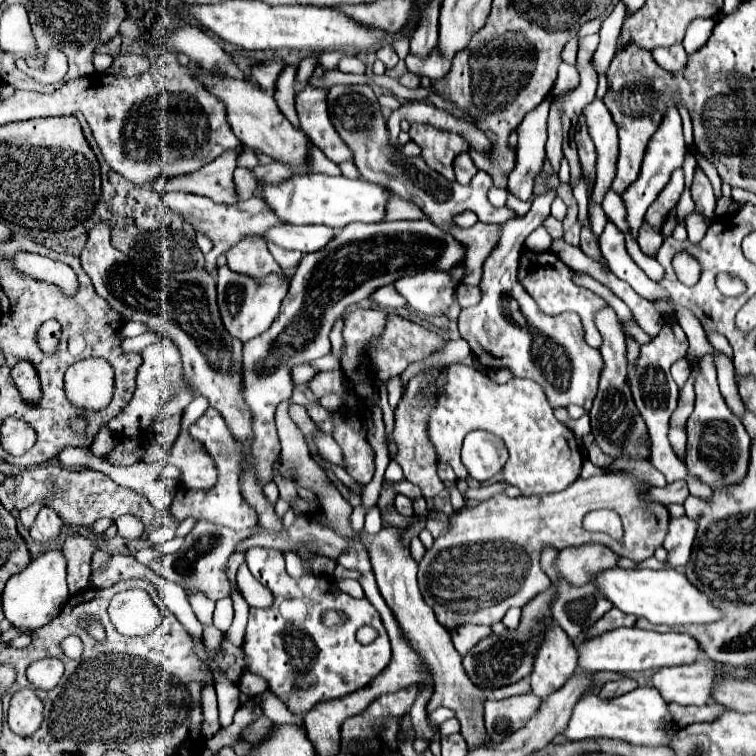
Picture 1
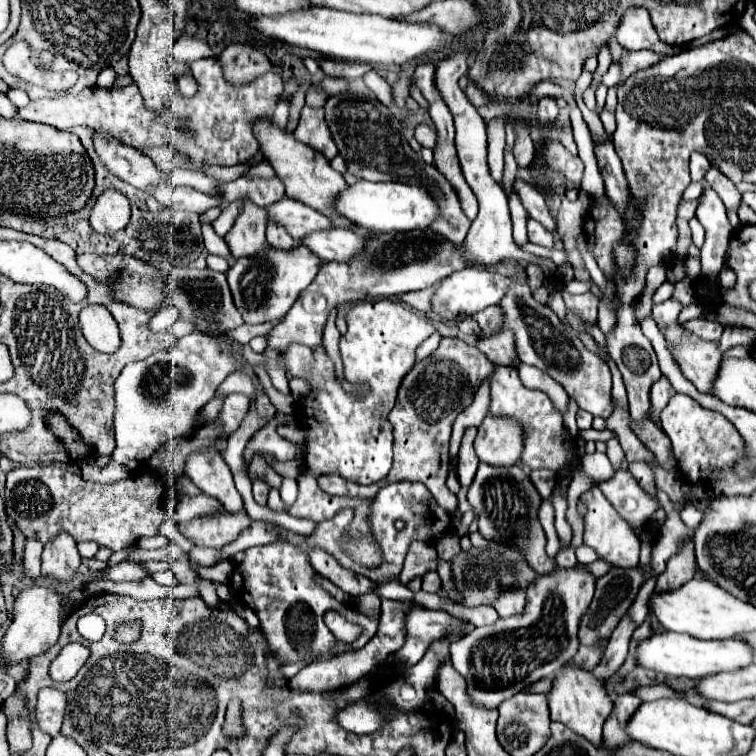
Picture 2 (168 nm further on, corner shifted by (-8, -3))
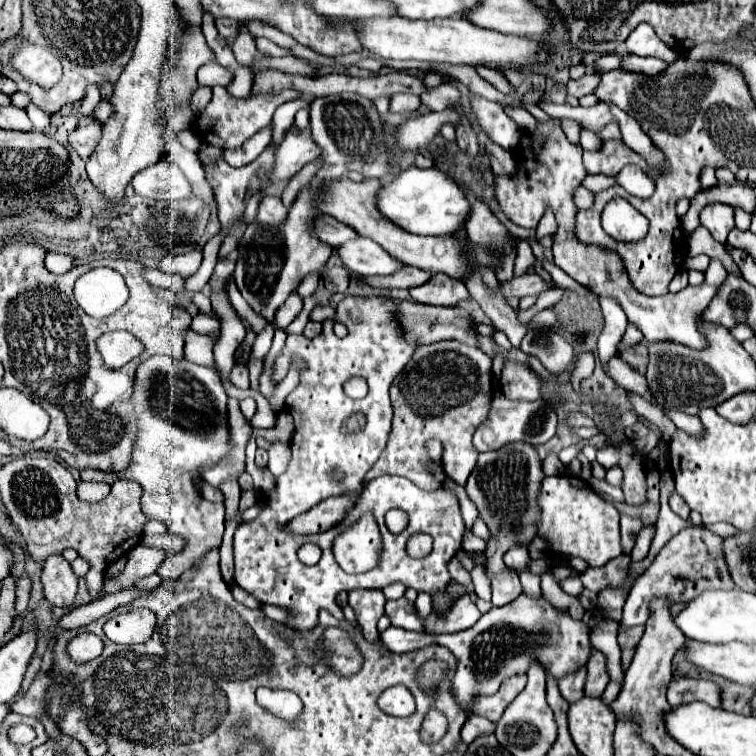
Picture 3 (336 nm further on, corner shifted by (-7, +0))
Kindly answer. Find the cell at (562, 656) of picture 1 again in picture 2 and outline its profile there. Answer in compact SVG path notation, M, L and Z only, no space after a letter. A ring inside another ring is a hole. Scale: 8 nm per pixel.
M568 662L552 680L552 690L546 696L552 720L570 726L574 732L588 738L592 744L602 742L602 724L612 710L612 700L608 698L604 684L600 684L600 680L596 680L588 670Z

